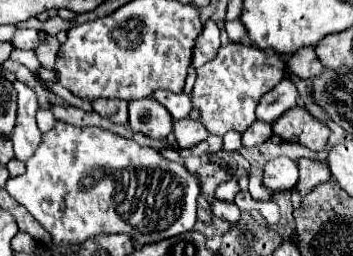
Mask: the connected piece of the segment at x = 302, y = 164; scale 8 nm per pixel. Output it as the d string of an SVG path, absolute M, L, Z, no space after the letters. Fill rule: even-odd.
M301 158L297 162L297 166L299 166L299 182L291 190L293 206L299 206L301 198L305 198L317 184L323 184L323 182L327 182L331 178L331 170L329 170L329 166L325 162Z

